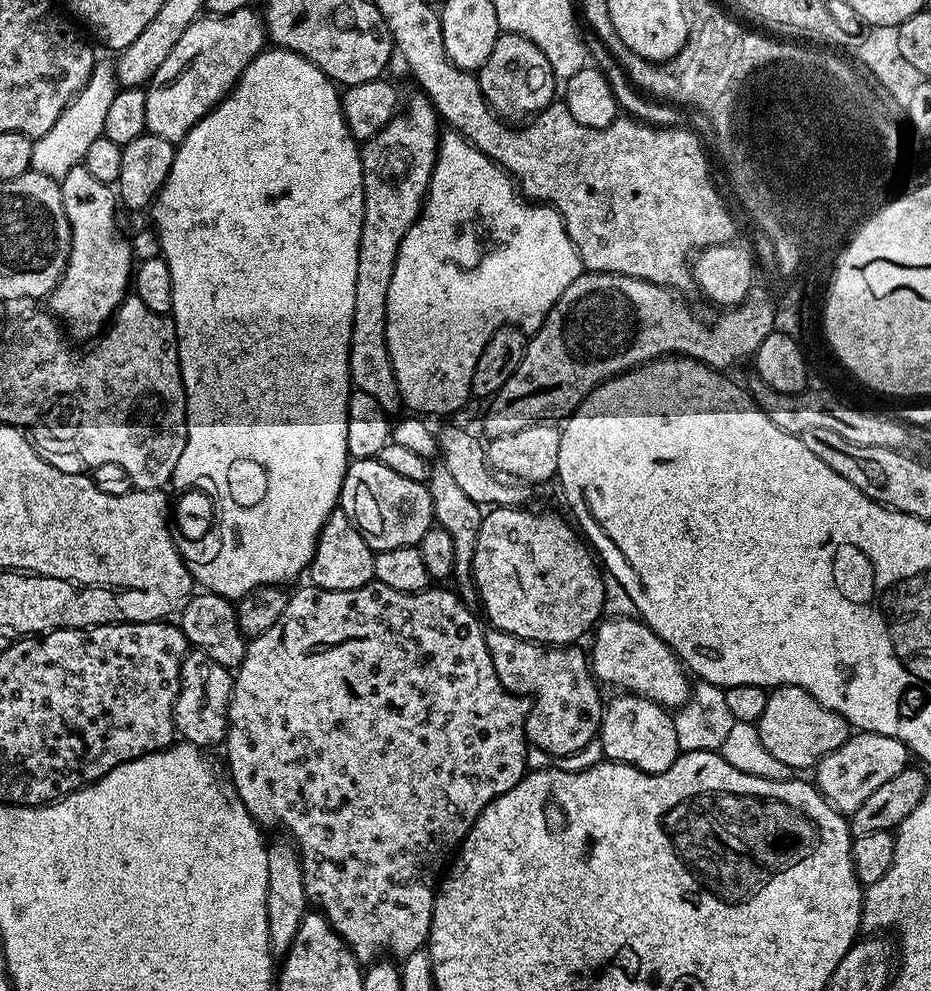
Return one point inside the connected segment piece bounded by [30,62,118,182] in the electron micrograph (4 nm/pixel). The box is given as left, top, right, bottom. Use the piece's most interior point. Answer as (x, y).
(62, 148)

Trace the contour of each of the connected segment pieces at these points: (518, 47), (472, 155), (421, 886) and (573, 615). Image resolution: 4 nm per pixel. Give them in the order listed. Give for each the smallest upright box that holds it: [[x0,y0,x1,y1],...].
[[478,32,558,122],[386,131,581,417],[226,582,530,966],[472,506,602,645]]

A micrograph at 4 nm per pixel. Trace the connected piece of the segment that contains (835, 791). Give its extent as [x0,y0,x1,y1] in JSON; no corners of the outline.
[814,731,910,814]

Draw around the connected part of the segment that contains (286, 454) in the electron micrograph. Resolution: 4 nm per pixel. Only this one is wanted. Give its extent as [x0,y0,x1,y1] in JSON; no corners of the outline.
[150,46,364,602]

